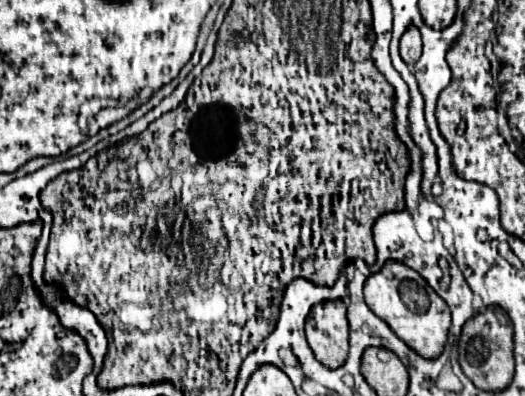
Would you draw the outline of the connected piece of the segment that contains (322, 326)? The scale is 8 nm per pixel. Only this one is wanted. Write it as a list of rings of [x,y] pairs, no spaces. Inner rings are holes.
[[[342,299],[324,301],[312,307],[312,323],[306,323],[306,339],[316,359],[330,369],[340,367],[348,357],[348,319]]]

